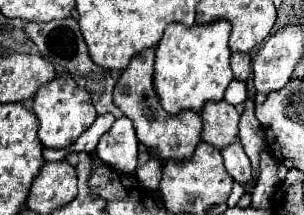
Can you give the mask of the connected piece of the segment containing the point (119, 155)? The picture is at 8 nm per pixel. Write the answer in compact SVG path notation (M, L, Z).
M121 117L113 127L99 139L97 155L101 161L111 165L121 173L133 173L137 167L139 141L135 137L135 127L127 117Z

